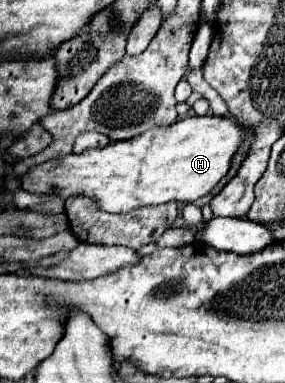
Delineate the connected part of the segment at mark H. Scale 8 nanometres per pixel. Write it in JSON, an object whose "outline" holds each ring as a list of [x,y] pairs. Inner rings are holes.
{"outline":[[[195,115],[167,127],[149,129],[133,139],[109,143],[103,149],[87,149],[79,155],[69,153],[61,159],[33,165],[21,175],[21,185],[29,193],[59,195],[63,201],[85,195],[107,213],[127,213],[167,201],[193,203],[197,197],[181,195],[207,195],[229,171],[241,141],[243,133],[231,119]]]}

